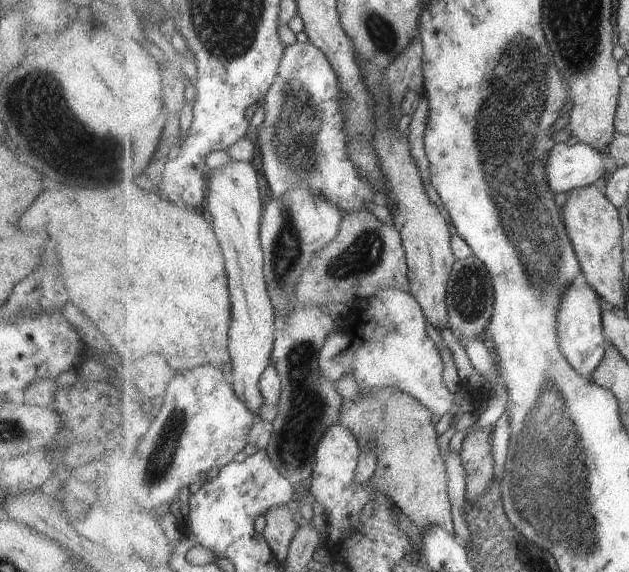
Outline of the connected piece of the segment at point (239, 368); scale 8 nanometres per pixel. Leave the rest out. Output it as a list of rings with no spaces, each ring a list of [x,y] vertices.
[[[230,160],[226,165],[210,172],[209,192],[205,202],[205,211],[212,220],[214,232],[221,244],[227,271],[229,274],[230,294],[233,301],[232,325],[230,329],[230,354],[232,369],[229,380],[235,393],[244,405],[248,405],[250,413],[259,417],[259,409],[267,400],[262,395],[261,379],[272,363],[274,345],[277,341],[277,310],[274,309],[273,298],[270,297],[268,281],[265,275],[265,251],[261,241],[261,220],[264,216],[260,201],[260,183],[253,162]]]

